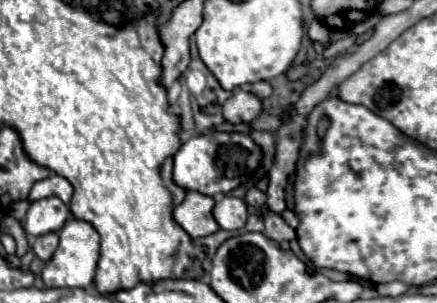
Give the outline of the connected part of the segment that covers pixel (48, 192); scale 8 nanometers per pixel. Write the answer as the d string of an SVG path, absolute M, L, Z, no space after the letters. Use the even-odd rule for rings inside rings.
M50 174L48 178L44 178L44 180L40 180L40 182L36 182L32 186L28 200L34 202L34 200L48 198L48 196L58 196L64 204L68 204L70 198L72 198L72 192L74 192L74 188L72 188L72 184L64 176Z

